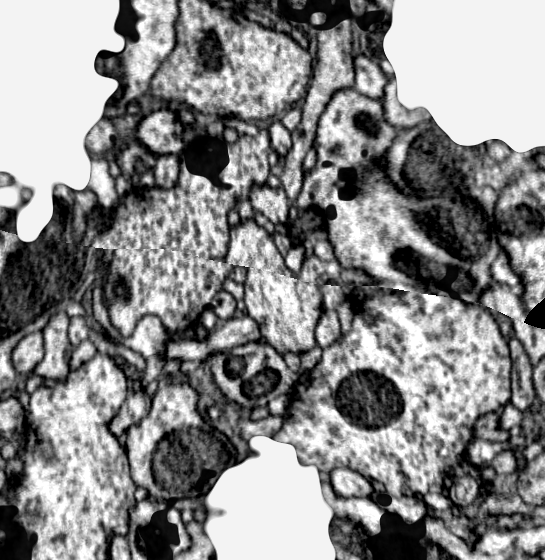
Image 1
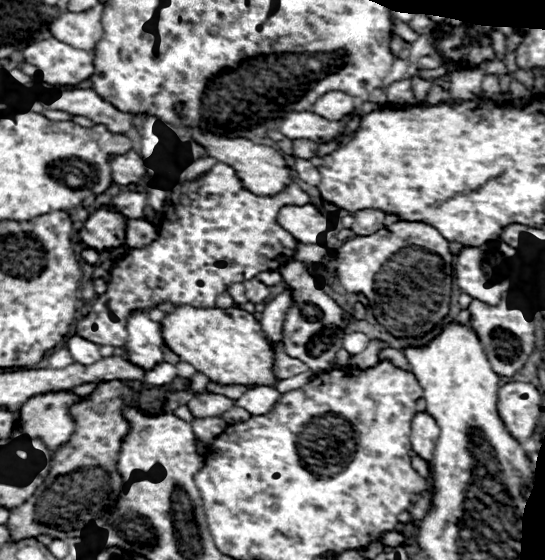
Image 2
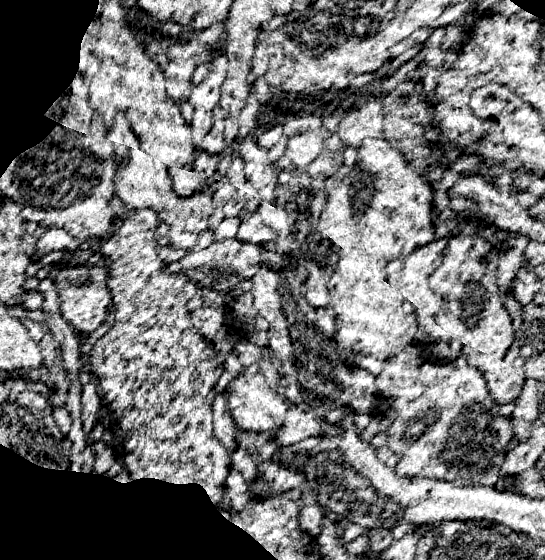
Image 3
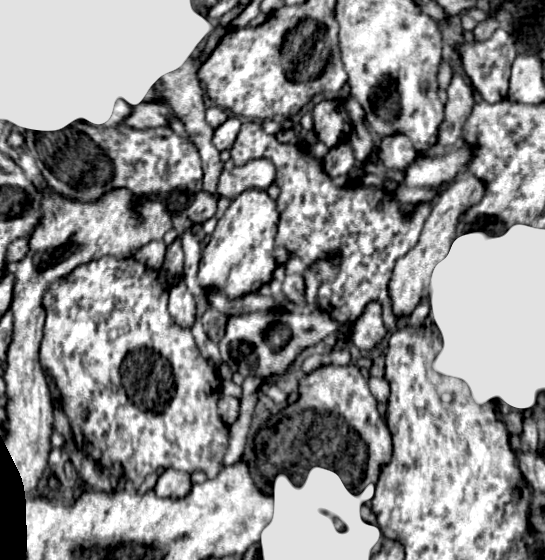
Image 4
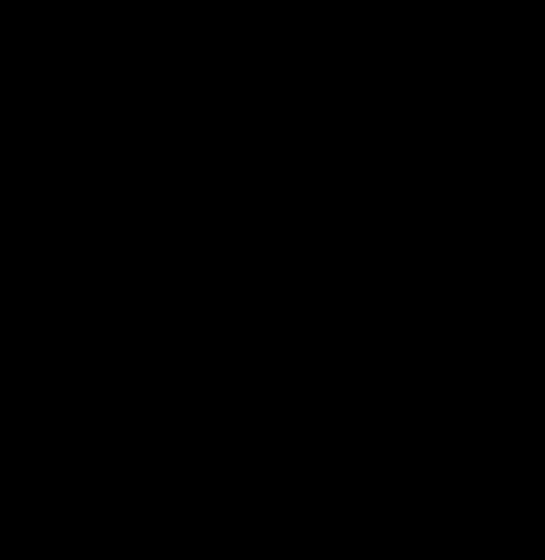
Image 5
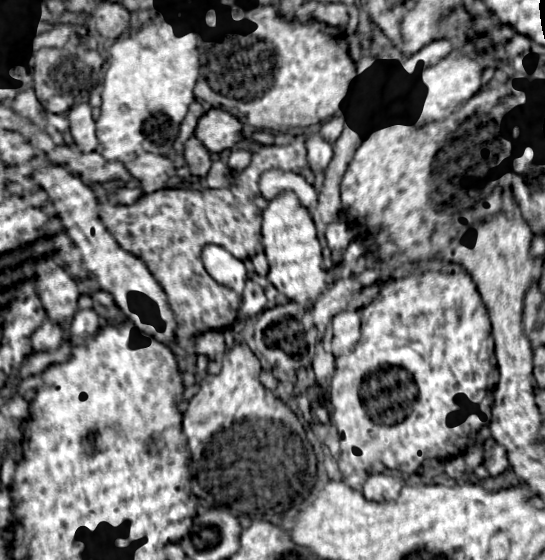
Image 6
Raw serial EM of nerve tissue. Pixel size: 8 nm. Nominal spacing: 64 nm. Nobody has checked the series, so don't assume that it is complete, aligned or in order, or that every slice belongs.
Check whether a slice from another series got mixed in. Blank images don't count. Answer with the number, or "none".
3

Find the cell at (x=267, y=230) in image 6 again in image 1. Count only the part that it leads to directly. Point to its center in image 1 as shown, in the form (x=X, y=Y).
(x=281, y=294)

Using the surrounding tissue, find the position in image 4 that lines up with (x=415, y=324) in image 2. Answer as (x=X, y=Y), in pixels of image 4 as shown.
(x=285, y=459)

